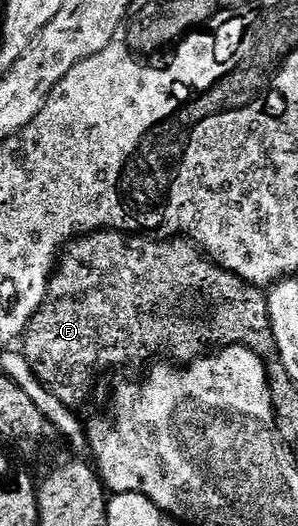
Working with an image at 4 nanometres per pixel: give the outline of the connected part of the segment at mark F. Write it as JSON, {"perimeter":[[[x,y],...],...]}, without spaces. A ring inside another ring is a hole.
{"perimeter":[[[99,230],[63,247],[47,286],[47,298],[21,339],[21,352],[37,380],[70,408],[78,408],[90,396],[95,377],[110,366],[123,366],[158,354],[186,364],[224,346],[247,346],[264,360],[275,354],[267,294],[211,261],[186,237],[160,240],[110,230]]]}

